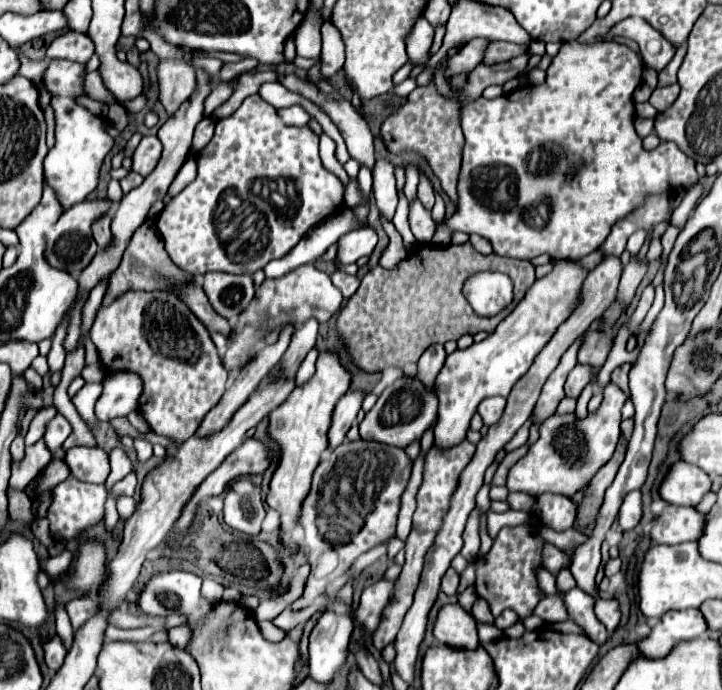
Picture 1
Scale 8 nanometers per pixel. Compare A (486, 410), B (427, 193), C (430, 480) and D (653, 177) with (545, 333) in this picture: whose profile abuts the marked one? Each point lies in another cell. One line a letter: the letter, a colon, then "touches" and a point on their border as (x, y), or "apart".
A: touches (489, 396)
B: apart
C: touches (450, 447)
D: touches (569, 259)

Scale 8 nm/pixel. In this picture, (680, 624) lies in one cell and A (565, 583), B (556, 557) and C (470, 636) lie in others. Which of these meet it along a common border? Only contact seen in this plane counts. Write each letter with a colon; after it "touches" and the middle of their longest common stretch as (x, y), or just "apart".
A: apart
B: apart
C: apart

